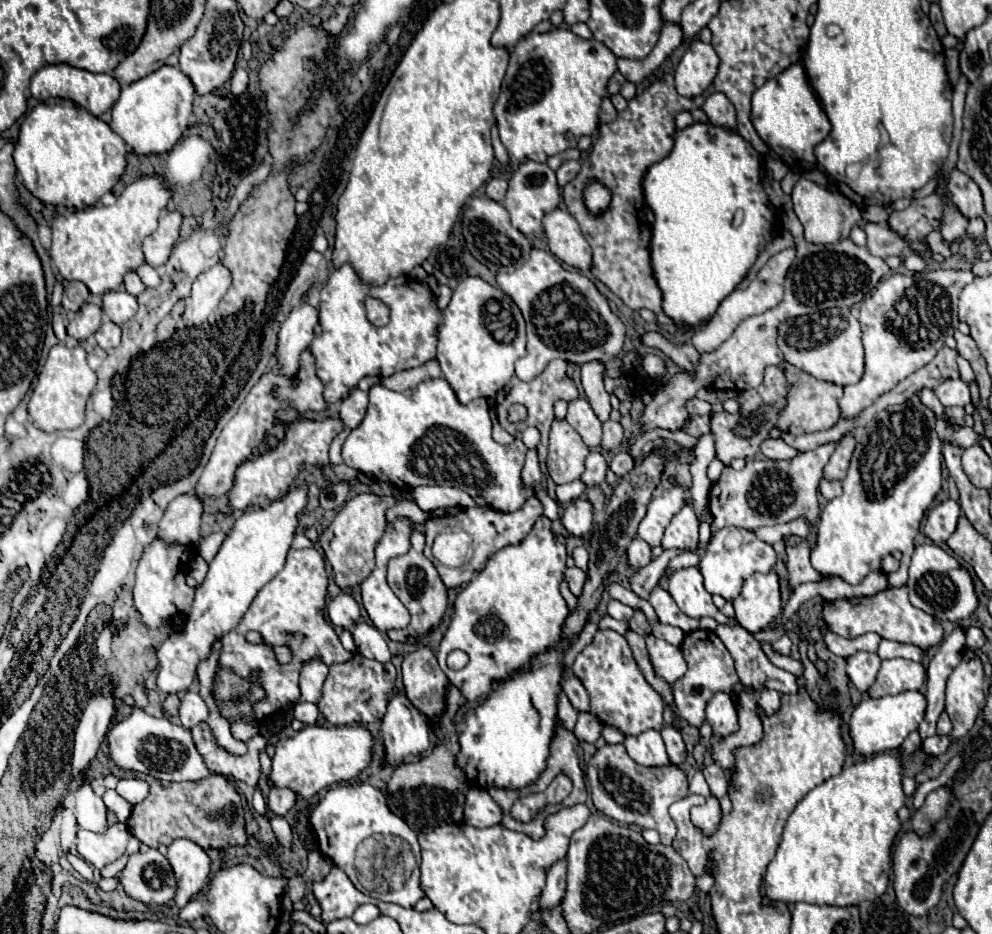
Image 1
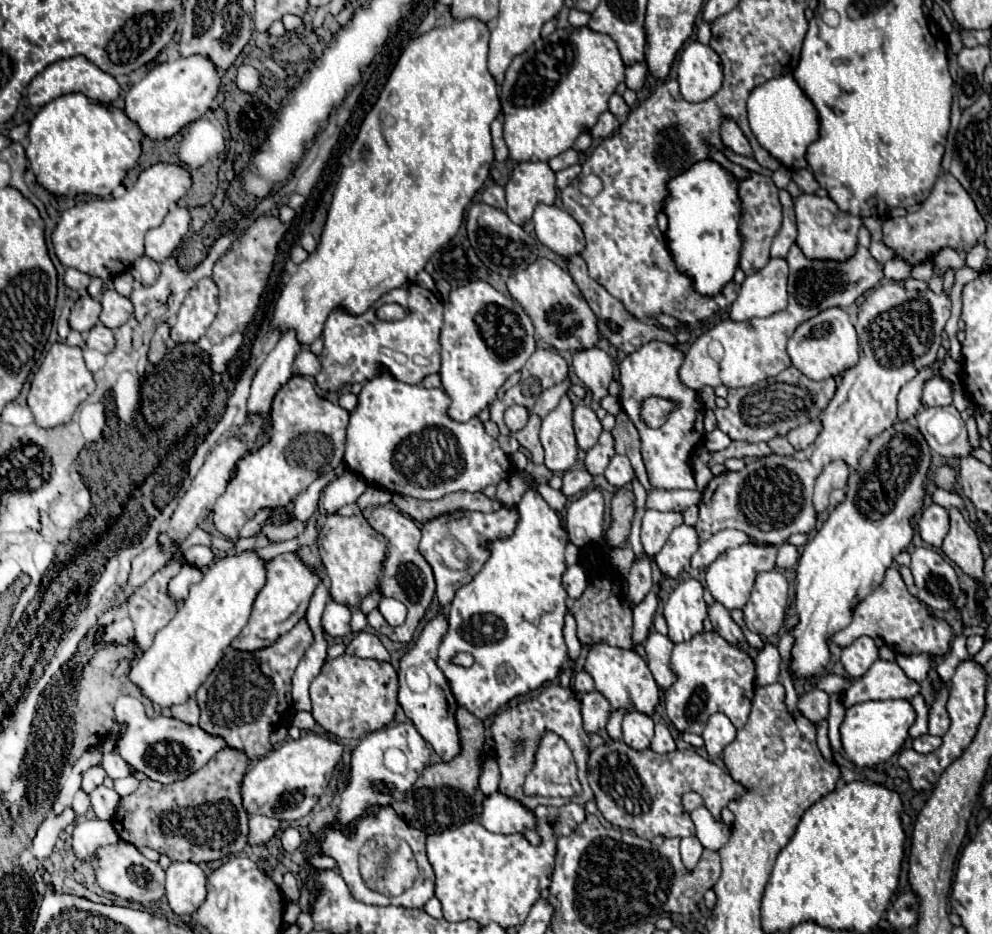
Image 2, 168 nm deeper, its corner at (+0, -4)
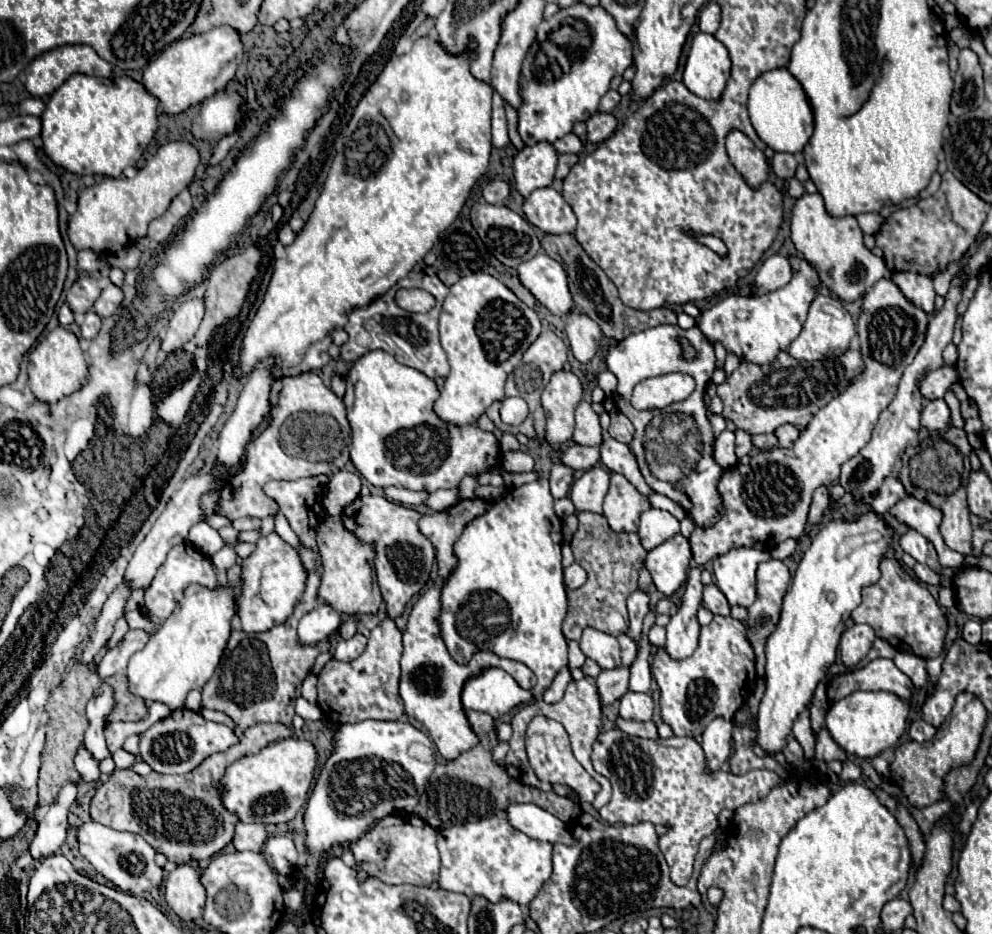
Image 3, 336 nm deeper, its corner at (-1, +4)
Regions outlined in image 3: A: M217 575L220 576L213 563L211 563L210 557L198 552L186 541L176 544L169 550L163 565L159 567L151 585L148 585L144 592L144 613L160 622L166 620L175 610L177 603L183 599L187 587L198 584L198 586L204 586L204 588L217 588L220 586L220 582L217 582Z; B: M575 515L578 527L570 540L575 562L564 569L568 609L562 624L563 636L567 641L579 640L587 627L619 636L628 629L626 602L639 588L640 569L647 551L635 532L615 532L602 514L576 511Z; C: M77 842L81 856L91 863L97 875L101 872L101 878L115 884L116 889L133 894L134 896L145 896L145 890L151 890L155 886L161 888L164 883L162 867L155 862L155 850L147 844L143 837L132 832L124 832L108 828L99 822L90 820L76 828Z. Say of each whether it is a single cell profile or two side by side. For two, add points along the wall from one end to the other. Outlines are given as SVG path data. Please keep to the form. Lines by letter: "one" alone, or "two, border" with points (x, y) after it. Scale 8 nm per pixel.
A: one
B: two, border (575, 562), (586, 572), (586, 580), (578, 587), (567, 590)
C: one

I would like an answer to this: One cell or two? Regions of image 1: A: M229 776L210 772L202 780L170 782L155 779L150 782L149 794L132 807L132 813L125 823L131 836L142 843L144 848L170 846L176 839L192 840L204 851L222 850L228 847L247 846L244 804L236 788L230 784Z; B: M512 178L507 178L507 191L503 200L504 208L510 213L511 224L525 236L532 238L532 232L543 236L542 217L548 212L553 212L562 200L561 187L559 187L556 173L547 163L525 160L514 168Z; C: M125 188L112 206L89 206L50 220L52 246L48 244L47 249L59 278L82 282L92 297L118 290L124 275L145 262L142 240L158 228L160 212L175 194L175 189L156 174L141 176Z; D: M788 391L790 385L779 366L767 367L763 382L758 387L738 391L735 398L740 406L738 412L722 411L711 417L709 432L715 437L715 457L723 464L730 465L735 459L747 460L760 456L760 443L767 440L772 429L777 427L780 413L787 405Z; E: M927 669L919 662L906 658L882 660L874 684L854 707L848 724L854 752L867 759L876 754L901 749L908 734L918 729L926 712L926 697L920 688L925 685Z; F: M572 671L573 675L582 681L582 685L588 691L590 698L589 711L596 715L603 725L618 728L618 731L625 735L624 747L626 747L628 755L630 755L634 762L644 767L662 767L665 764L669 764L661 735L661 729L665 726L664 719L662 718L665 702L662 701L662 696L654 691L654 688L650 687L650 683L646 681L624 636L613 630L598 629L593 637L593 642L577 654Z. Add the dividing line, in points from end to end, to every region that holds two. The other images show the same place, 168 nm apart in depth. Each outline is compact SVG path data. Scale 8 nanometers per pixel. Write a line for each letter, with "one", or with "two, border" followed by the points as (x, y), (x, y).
A: one
B: one
C: one
D: one
E: two, border (918, 691), (907, 690), (875, 698), (866, 695)
F: two, border (660, 731), (650, 728), (640, 731), (635, 735), (629, 734), (625, 736)

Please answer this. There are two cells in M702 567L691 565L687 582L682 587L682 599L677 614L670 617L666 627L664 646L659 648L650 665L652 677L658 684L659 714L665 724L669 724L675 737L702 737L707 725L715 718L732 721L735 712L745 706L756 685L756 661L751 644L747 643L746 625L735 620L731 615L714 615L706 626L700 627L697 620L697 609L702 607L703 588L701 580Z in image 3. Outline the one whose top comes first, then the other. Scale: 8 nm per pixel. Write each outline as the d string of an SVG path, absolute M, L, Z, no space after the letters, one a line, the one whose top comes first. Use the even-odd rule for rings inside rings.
M691 565L687 582L681 589L682 599L678 605L677 614L670 617L667 623L666 639L662 648L669 658L687 659L697 648L700 633L697 609L703 606L702 569L697 565Z
M714 615L709 624L700 627L697 648L687 659L669 658L659 648L650 672L661 694L661 720L669 724L675 737L700 738L715 718L732 721L735 712L751 697L757 681L755 654L747 643L746 625L731 615Z

